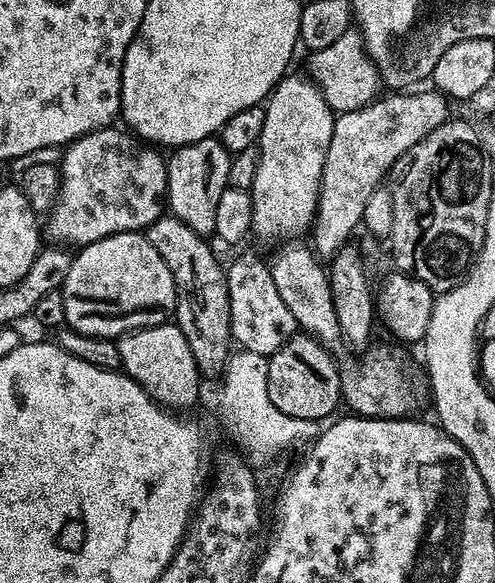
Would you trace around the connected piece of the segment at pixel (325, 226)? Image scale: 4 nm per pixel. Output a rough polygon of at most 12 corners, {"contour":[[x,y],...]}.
{"contour":[[443,92],[336,116],[310,244],[331,258],[396,161],[450,119]]}

